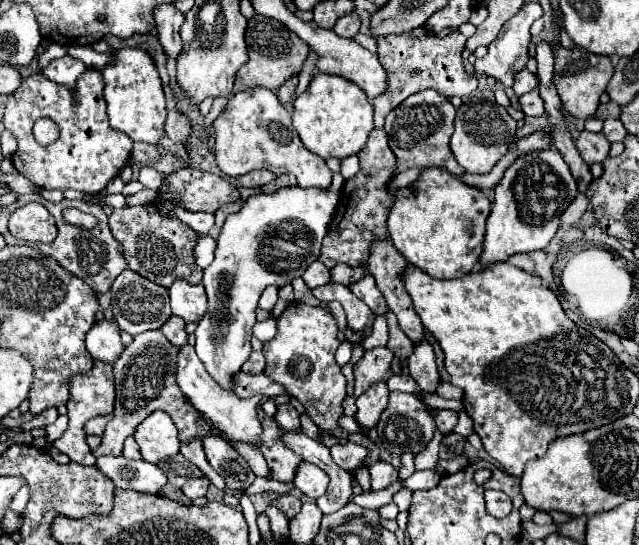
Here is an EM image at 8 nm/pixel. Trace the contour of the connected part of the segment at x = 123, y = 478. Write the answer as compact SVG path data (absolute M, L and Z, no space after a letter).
M123 455L97 459L97 469L101 469L117 489L133 489L155 495L167 483L167 477L159 467L147 461L131 461Z

